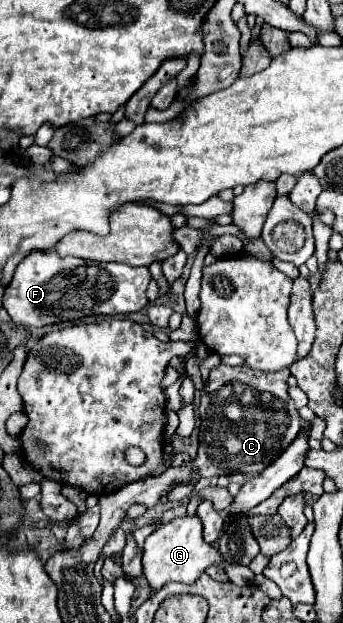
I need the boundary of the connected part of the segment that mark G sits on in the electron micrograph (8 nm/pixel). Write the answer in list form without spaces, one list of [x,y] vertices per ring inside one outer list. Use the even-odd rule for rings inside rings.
[[[197,514],[181,516],[181,518],[175,518],[171,522],[159,526],[143,544],[143,574],[147,576],[153,590],[159,590],[167,582],[191,584],[213,564],[221,566],[227,572],[229,580],[235,584],[247,584],[255,576],[247,566],[241,566],[241,564],[233,566],[231,562],[223,560],[219,550],[203,540],[201,520]]]

